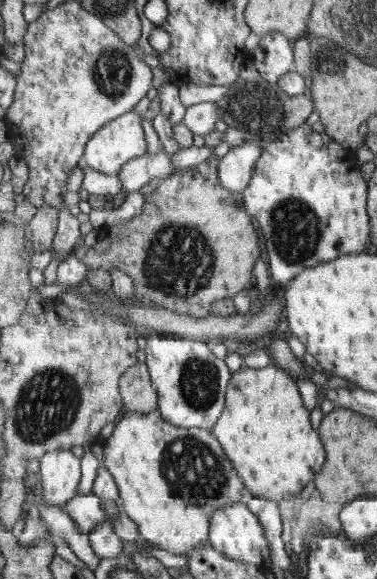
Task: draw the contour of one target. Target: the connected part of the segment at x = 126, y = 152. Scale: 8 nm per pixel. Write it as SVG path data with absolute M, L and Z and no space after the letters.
M132 111L111 121L95 133L91 140L88 140L83 163L87 163L91 169L115 176L120 174L120 170L130 160L146 153L148 153L148 147L143 118L136 111Z

